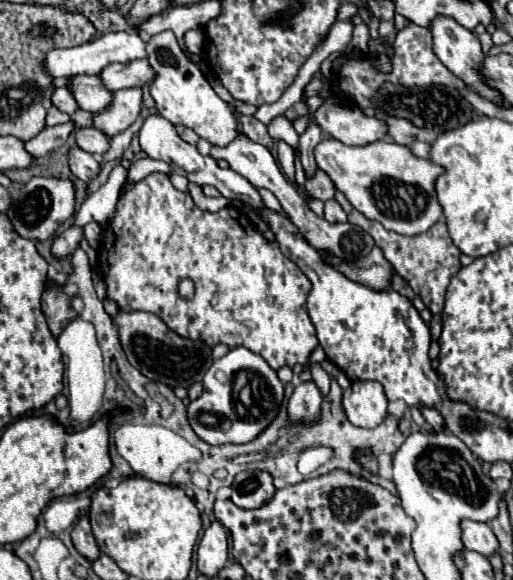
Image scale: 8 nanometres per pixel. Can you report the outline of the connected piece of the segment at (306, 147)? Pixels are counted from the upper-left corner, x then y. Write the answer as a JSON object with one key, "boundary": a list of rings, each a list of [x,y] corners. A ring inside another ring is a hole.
{"boundary":[[[309,122],[307,130],[301,134],[299,138],[299,148],[301,148],[301,162],[303,162],[303,168],[307,170],[307,176],[311,178],[313,176],[313,170],[315,170],[315,156],[313,156],[313,150],[317,146],[317,142],[323,140],[323,130],[315,124],[315,122]]]}

